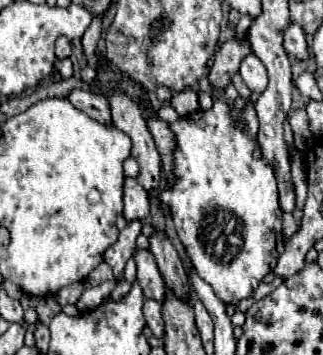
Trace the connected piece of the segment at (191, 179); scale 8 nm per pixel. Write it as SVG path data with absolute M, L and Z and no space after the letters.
M215 100L213 102L213 108L211 110L197 110L197 112L191 112L187 116L181 116L177 122L169 124L171 126L171 132L175 134L175 148L173 148L173 184L167 186L165 190L149 190L151 196L155 196L171 214L173 218L173 224L177 228L177 234L179 234L179 240L181 244L185 246L185 252L187 256L191 258L193 262L193 268L197 272L197 276L201 280L205 280L215 296L219 300L223 300L227 306L237 306L241 300L245 298L251 298L253 292L257 290L257 286L261 284L261 280L275 268L275 262L283 250L283 236L281 236L281 210L279 210L279 200L277 200L277 182L275 182L275 174L271 170L271 164L263 158L263 156L255 156L259 152L259 144L257 144L257 138L251 138L247 136L247 128L245 126L239 126L237 124L237 116L233 114L231 106L223 100Z

